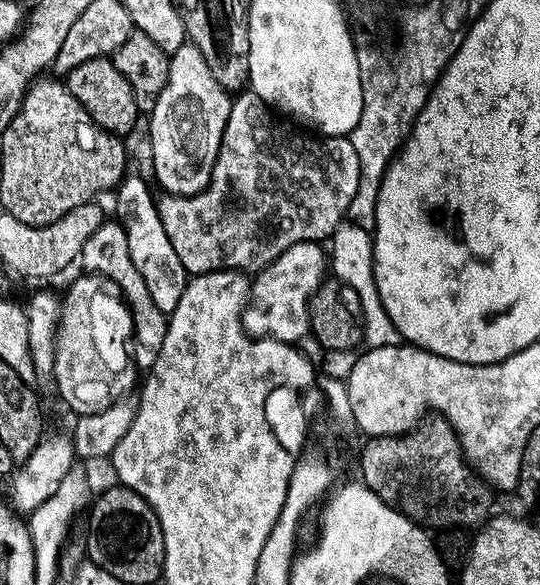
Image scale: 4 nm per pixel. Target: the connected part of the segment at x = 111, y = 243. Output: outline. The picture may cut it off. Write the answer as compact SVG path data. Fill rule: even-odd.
M114 219L103 220L102 226L84 243L80 265L90 275L107 277L112 283L116 283L118 293L123 301L130 306L130 312L134 315L134 332L132 334L132 360L139 370L149 371L156 363L156 355L160 355L160 347L164 347L164 335L166 334L167 314L152 303L152 295L148 292L148 286L136 271L136 263L132 263L132 255L128 255L128 235L124 227Z

